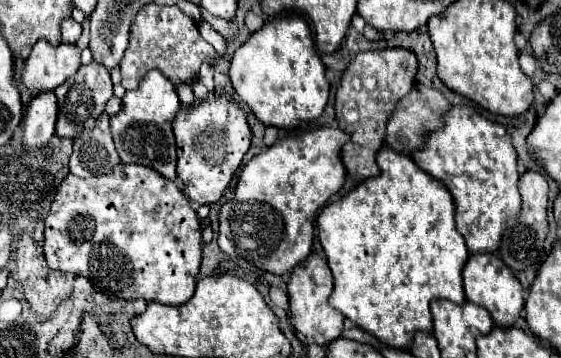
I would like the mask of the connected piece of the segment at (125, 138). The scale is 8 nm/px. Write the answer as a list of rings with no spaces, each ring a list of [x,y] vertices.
[[[152,70],[142,80],[142,86],[138,86],[132,92],[126,92],[126,96],[122,98],[122,110],[118,112],[118,116],[110,118],[114,144],[122,162],[154,168],[164,178],[174,180],[176,178],[176,140],[174,140],[172,122],[178,110],[180,110],[180,102],[176,96],[176,88],[172,86],[170,80],[164,78],[164,74],[158,74],[158,70]]]

